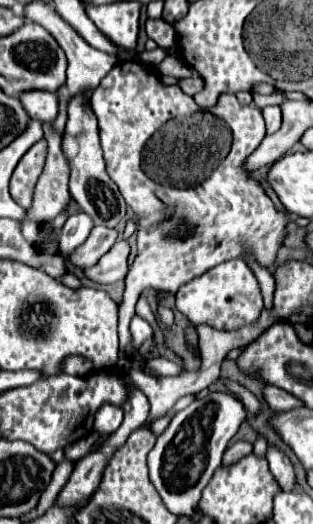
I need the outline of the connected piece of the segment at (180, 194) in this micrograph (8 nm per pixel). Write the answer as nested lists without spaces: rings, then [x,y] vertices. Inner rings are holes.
[[[129,59],[129,61],[119,61],[119,63],[101,79],[99,87],[97,87],[95,93],[93,93],[91,107],[93,107],[93,113],[95,113],[97,123],[99,123],[99,139],[101,139],[101,149],[103,149],[103,157],[105,157],[105,163],[107,163],[107,173],[109,173],[109,177],[117,183],[117,187],[119,187],[121,195],[125,197],[127,205],[139,215],[137,257],[135,257],[135,261],[133,261],[133,265],[131,265],[131,269],[129,269],[129,273],[127,273],[127,277],[125,277],[125,291],[123,291],[123,299],[121,299],[121,303],[119,303],[119,349],[125,351],[129,357],[135,359],[135,357],[137,357],[137,349],[135,349],[135,345],[133,345],[133,341],[131,341],[129,321],[131,321],[131,317],[135,315],[135,303],[137,303],[137,299],[139,299],[139,295],[141,295],[143,289],[147,289],[147,287],[159,287],[161,291],[175,295],[177,289],[179,289],[181,285],[185,285],[187,281],[191,281],[193,277],[203,275],[207,269],[219,265],[219,263],[223,263],[223,261],[241,259],[245,253],[253,253],[255,259],[257,259],[263,267],[273,265],[273,263],[275,263],[277,249],[281,247],[281,241],[283,241],[283,237],[285,237],[285,225],[287,225],[287,221],[289,221],[289,213],[277,211],[277,209],[273,207],[271,199],[269,199],[269,197],[263,193],[263,189],[259,187],[259,183],[255,183],[255,181],[249,177],[249,173],[243,171],[243,161],[257,149],[257,145],[259,145],[259,143],[263,141],[263,137],[265,137],[265,123],[263,123],[263,115],[261,115],[261,111],[259,111],[257,107],[241,105],[241,103],[237,101],[235,95],[221,95],[221,99],[219,99],[217,105],[213,105],[211,109],[201,109],[201,107],[197,107],[197,103],[193,101],[193,97],[185,95],[177,85],[163,85],[163,83],[159,81],[159,77],[151,71],[149,65],[141,65],[141,63],[137,63],[135,59]],[[207,133],[213,133],[213,151],[211,151],[211,143],[209,143],[209,141],[203,141],[203,139],[209,139]],[[157,199],[163,203],[165,209],[157,209]],[[179,221],[187,221],[187,223],[189,223],[189,227],[193,229],[193,237],[187,237],[185,241],[177,241],[175,237],[169,237],[169,233],[173,233],[173,231],[177,229],[177,223],[179,223]]]

